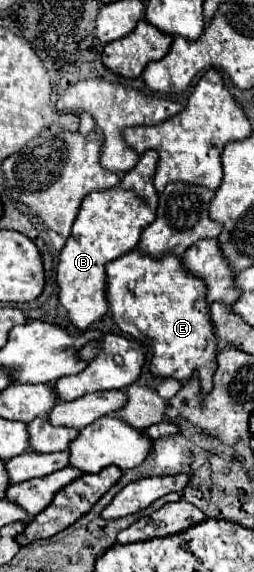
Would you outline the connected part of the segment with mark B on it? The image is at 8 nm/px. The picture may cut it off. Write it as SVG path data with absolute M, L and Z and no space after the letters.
M146 150L132 172L128 172L112 190L98 190L84 198L78 218L72 226L72 234L60 252L58 262L58 288L60 304L68 310L68 318L82 332L92 322L104 316L108 310L106 300L106 272L104 266L110 260L136 248L142 230L156 218L158 192L154 188L154 174L158 164L158 152Z

